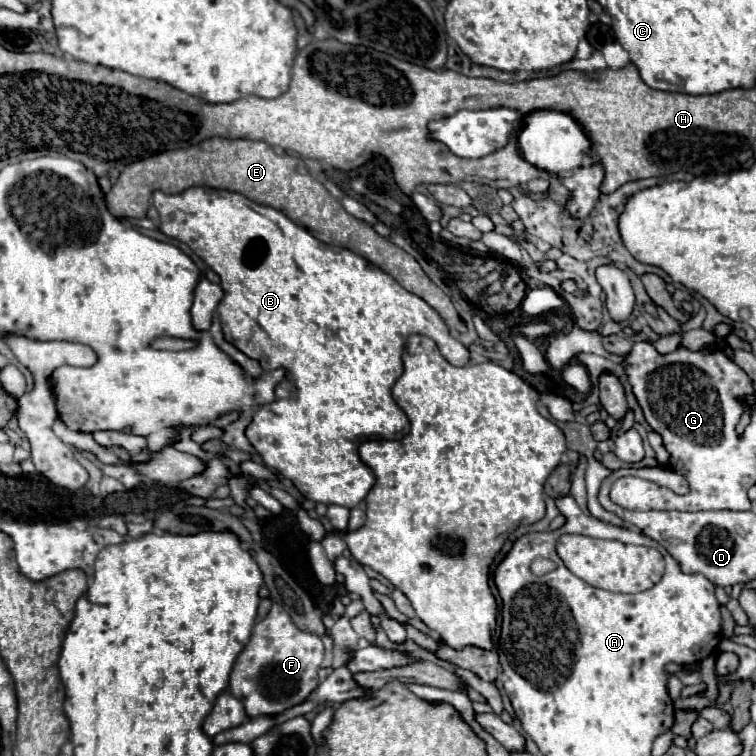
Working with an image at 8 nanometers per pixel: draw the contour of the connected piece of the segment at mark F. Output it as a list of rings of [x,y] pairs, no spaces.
[[[272,604],[268,616],[254,626],[246,648],[234,662],[230,692],[242,700],[250,718],[282,712],[306,700],[306,696],[318,686],[318,668],[322,658],[322,640],[316,634],[302,632],[280,604]]]

